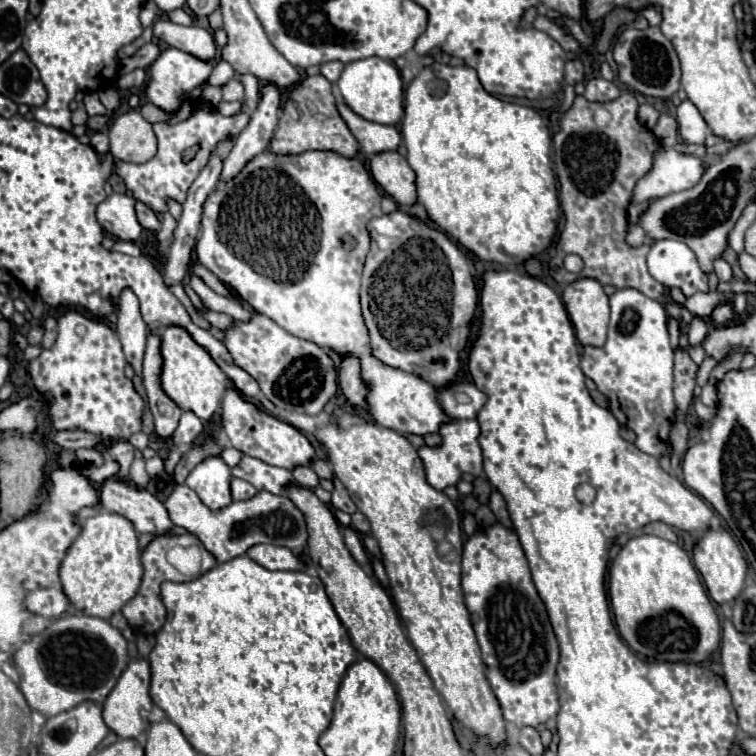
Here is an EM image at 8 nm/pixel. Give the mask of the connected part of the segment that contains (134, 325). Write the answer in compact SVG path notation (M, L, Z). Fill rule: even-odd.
M123 288L119 294L119 320L117 320L117 334L123 344L123 352L127 362L141 374L143 352L147 342L147 324L139 310L139 300L131 288Z

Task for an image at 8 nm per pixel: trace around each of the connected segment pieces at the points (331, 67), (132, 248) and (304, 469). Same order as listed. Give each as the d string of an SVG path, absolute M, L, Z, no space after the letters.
M325 62L325 64L321 64L321 74L329 82L337 82L339 76L341 76L341 72L343 72L343 68L345 68L343 62Z
M115 240L111 250L113 252L123 252L123 254L129 254L129 256L139 256L141 254L141 250L133 242L125 242L125 240Z
M295 466L295 468L291 470L291 474L293 474L293 478L295 478L299 484L303 484L303 486L311 486L311 488L319 486L319 478L317 478L317 474L313 472L311 466Z

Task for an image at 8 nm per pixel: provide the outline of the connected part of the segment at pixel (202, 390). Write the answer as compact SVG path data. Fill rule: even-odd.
M165 326L159 330L161 334L161 354L163 354L163 372L161 386L183 410L193 410L201 420L209 420L217 410L223 392L229 386L229 378L225 372L213 362L211 354L199 346L191 334L181 326Z

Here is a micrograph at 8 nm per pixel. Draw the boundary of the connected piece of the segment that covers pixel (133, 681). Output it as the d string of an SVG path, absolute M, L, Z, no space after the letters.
M143 658L133 660L127 666L127 670L121 674L121 678L117 680L107 700L103 702L103 722L119 738L137 738L141 732L147 730L147 722L141 718L141 710L153 708L153 702L149 696L149 684L151 684L151 670L149 670L147 660Z

